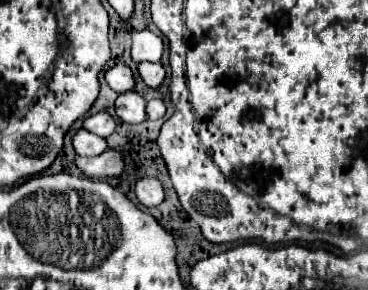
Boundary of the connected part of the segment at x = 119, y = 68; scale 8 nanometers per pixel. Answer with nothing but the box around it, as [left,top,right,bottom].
[106,62,134,94]

